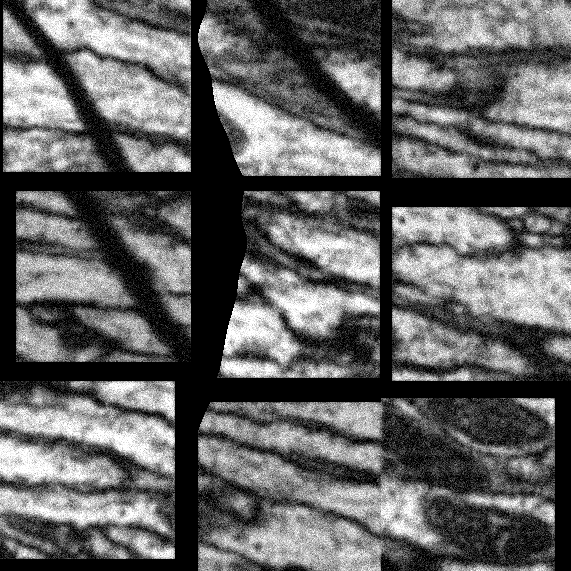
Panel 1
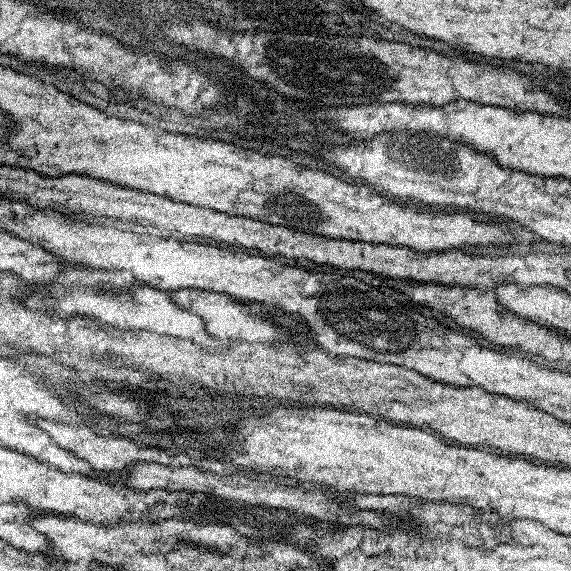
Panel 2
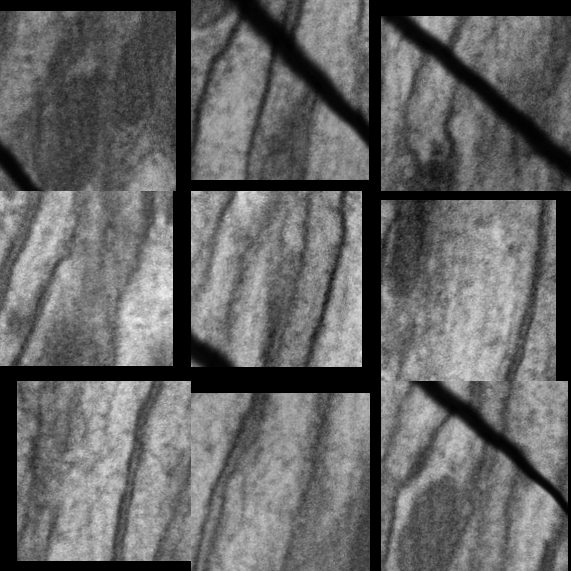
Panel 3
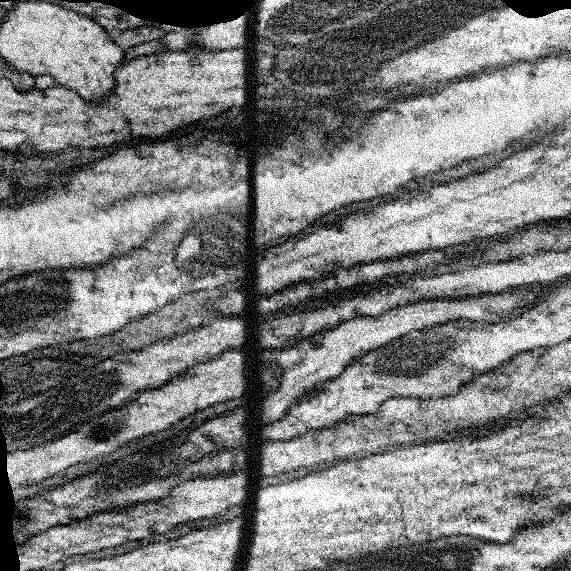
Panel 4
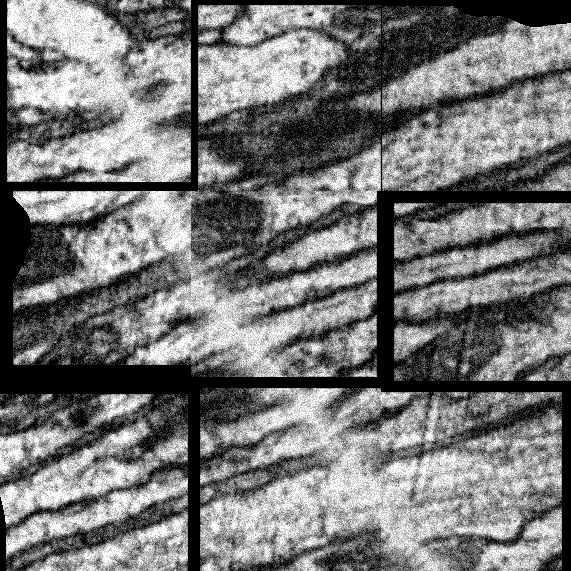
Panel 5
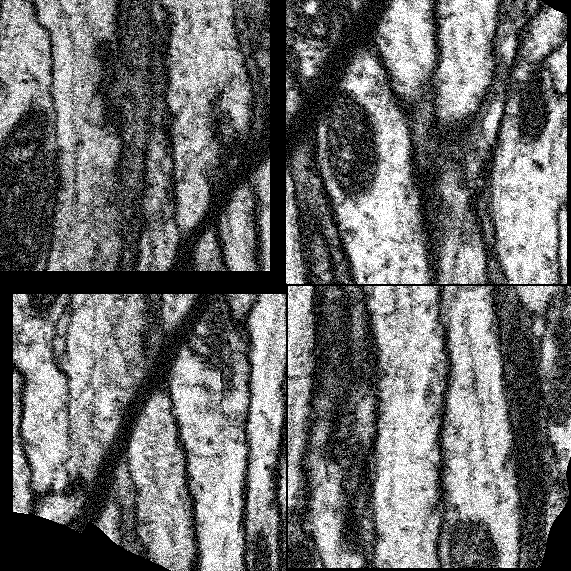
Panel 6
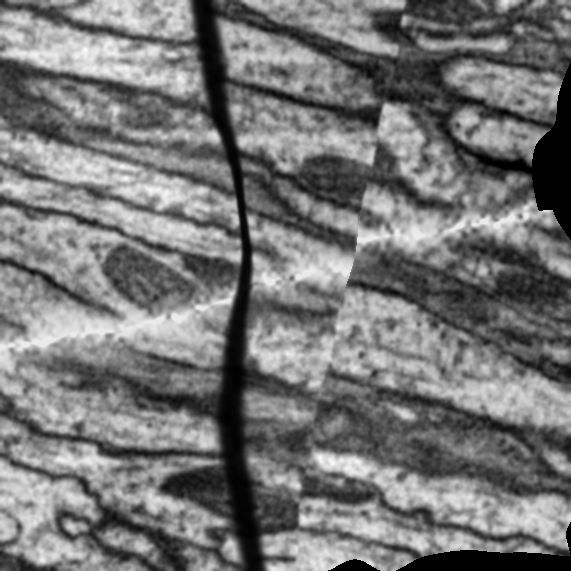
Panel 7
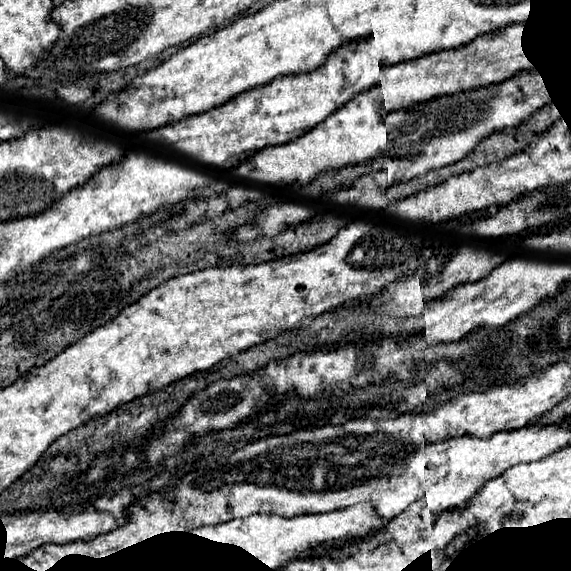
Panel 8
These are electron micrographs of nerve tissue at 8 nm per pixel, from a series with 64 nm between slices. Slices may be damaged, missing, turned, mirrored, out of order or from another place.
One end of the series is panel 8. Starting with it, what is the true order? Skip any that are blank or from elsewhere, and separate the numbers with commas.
8, 7, 6, 5, 4, 3, 2, 1

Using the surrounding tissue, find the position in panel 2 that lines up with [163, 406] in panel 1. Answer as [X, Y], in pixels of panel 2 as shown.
[564, 170]

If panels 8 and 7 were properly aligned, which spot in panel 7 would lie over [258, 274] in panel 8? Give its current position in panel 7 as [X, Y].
[287, 320]

